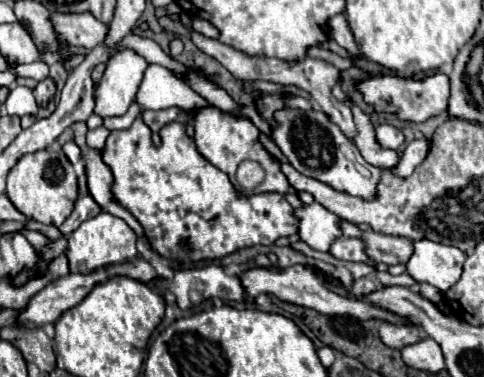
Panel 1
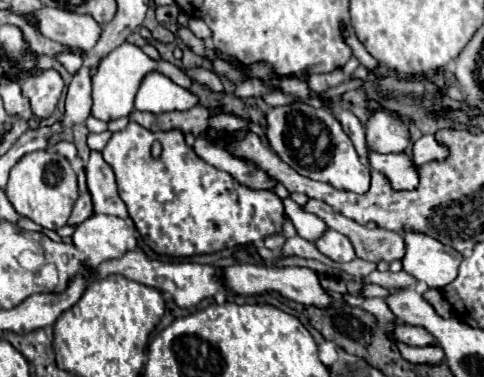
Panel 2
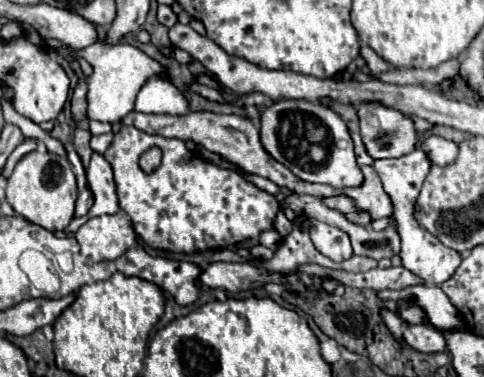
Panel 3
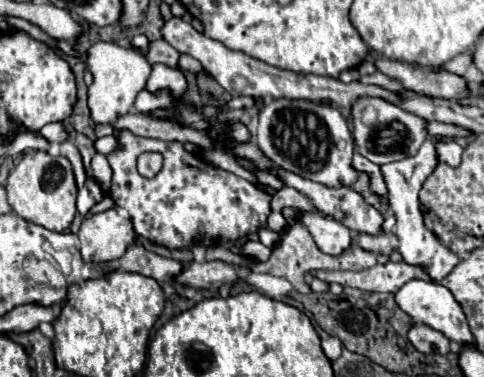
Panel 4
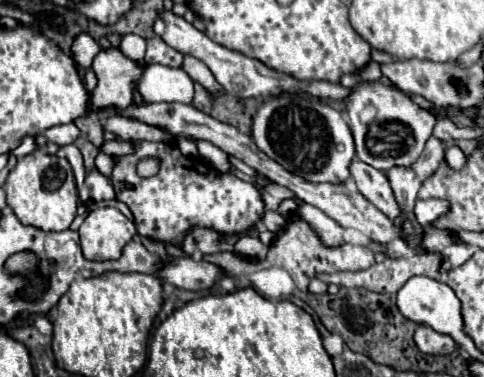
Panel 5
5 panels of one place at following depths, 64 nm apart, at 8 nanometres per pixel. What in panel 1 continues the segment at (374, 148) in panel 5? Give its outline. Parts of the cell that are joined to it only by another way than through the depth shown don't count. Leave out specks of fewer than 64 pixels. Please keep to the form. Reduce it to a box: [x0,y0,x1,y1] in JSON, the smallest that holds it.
[374,122,404,150]

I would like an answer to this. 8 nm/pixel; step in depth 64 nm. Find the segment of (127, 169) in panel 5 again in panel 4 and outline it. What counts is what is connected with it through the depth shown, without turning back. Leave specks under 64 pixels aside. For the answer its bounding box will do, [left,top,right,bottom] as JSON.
[108,132,270,248]

